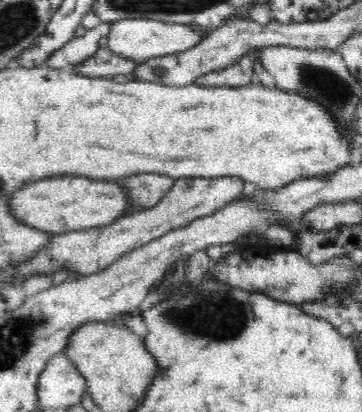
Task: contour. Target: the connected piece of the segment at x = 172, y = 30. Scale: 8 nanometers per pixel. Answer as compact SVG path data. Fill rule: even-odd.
M121 19L110 27L108 33L108 46L110 51L122 59L131 59L142 63L151 57L162 57L186 51L196 47L203 40L203 35L194 31L188 25L166 23L153 19Z

